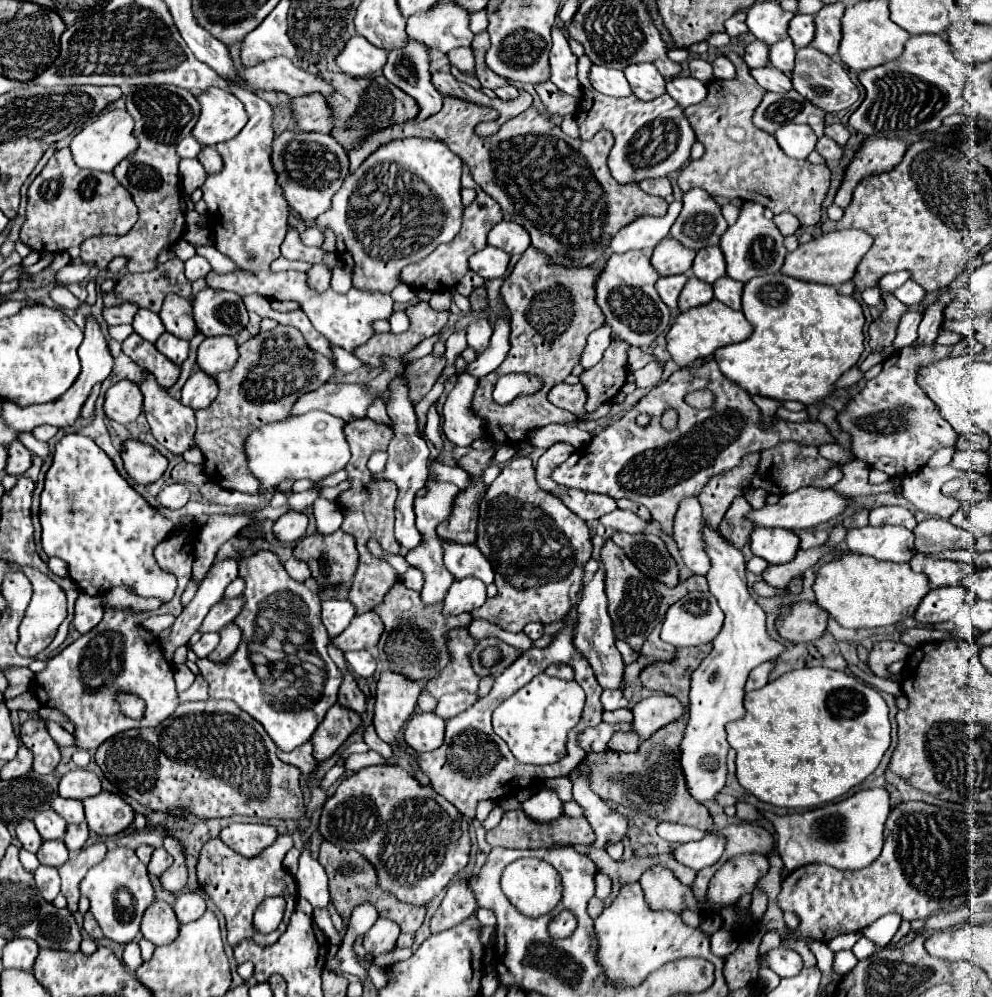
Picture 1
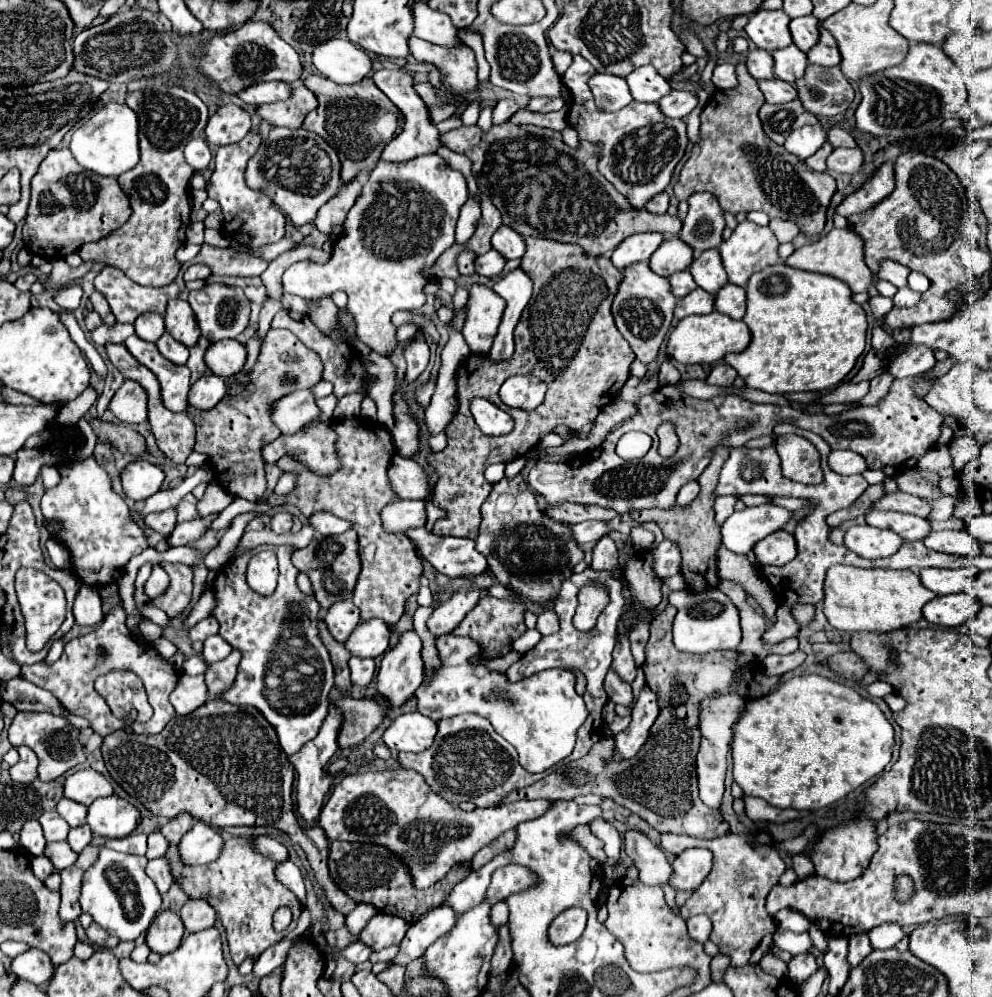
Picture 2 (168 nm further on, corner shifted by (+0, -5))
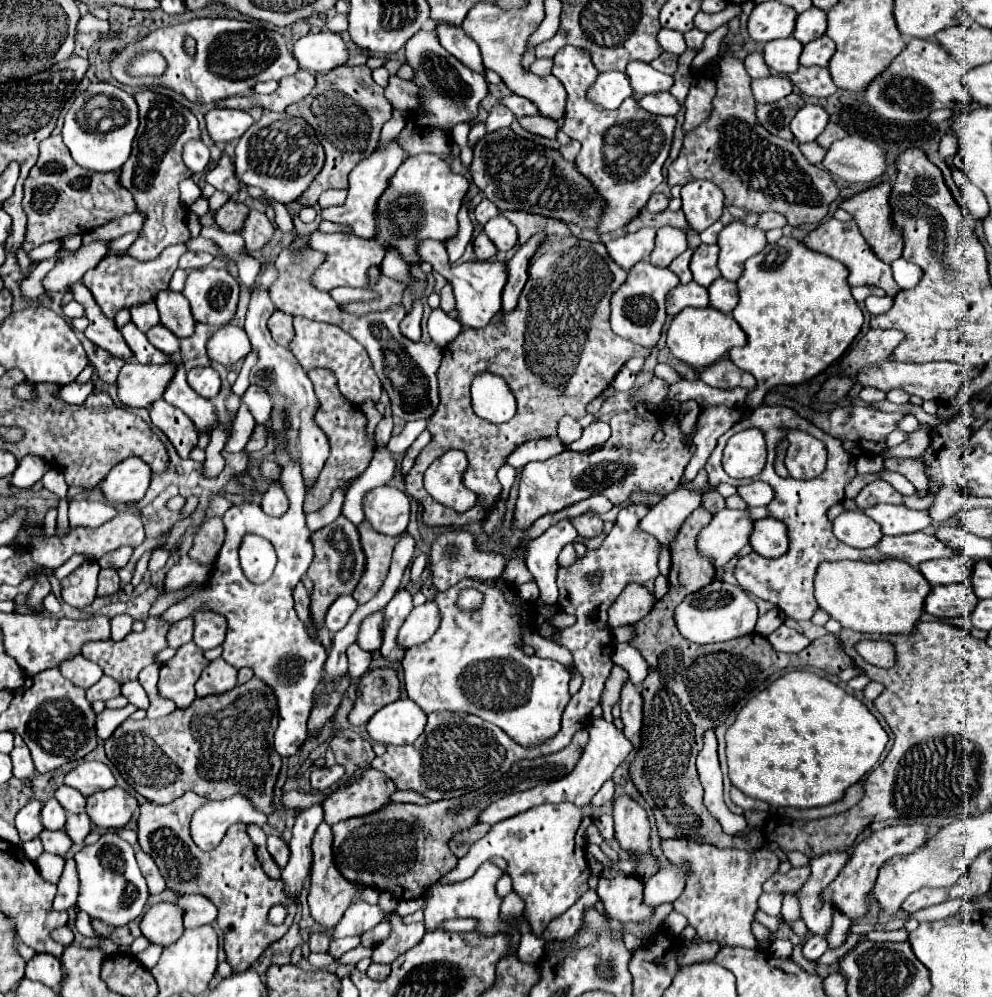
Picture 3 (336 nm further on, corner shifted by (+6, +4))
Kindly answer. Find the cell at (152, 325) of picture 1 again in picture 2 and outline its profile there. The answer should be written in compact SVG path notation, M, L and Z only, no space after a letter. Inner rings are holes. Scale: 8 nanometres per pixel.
M146 313L136 319L134 329L136 335L144 341L158 341L164 333L164 319L160 313Z

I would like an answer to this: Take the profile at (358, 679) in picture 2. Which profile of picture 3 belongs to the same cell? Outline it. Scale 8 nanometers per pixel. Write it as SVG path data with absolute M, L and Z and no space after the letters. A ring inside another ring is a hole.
M352 644L348 648L348 676L350 680L360 680L366 672L368 672L368 666L370 666L370 652L364 652L358 644Z

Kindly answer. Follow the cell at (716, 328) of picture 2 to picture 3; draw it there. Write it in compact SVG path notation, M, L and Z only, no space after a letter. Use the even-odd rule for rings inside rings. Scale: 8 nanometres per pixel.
M712 306L706 308L686 308L678 316L674 316L670 328L668 328L668 348L670 352L694 366L696 370L710 366L716 362L722 354L726 354L734 346L744 346L746 344L746 334L742 332L740 324L726 312L718 312Z

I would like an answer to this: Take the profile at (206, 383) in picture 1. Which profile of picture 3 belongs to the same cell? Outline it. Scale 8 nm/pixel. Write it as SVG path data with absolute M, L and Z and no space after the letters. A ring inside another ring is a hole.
M196 366L188 372L190 388L202 398L214 398L220 392L220 376L212 366Z

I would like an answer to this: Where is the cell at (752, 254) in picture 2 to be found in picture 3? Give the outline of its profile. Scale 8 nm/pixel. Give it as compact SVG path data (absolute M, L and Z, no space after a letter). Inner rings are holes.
M734 220L722 228L718 236L718 246L720 246L718 268L724 278L736 282L740 278L744 262L750 256L764 250L766 236L764 230L760 230L758 226L746 226Z

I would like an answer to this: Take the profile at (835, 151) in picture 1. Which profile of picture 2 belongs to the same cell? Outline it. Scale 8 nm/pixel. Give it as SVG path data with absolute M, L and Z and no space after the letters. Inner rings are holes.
M858 147L854 149L834 149L832 155L828 157L828 169L836 173L846 173L846 175L856 175L864 167L864 155Z

